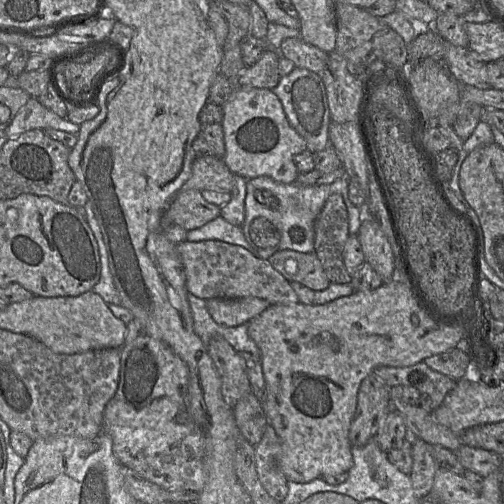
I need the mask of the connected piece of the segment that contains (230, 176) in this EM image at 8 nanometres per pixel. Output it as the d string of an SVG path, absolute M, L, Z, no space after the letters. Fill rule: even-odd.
M196 157L192 164L192 173L180 191L195 189L232 192L235 174L221 157Z

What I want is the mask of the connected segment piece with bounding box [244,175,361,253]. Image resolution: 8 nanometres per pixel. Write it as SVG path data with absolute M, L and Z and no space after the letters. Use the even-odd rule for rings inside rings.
M346 175L337 179L331 184L320 185L320 186L302 185L300 183L297 183L296 181L290 184L284 184L284 183L277 182L267 176L259 176L256 178L248 179L246 185L247 187L246 187L246 197L245 197L245 224L244 224L245 230L249 230L249 235L250 235L250 225L252 221L257 217L264 217L267 220L269 220L280 232L279 243L275 247L261 248L262 250L270 249L271 251L276 249L277 252L281 250L294 250L301 253L313 252L315 219L323 209L327 198L334 193L340 194L343 197L343 200L345 202L347 212L348 212L349 235L358 237L358 231L361 225L361 221L360 221L361 208L353 205L349 199L349 191L348 191L349 178ZM257 191L259 191L261 197L262 195L267 194L268 199L272 199L272 200L268 201L268 203L264 203L264 204L260 203L257 200Z

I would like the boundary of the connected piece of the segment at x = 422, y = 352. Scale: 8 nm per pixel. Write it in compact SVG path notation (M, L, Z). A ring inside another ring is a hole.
M395 278L388 283L383 283L375 290L354 291L349 296L343 296L325 304L307 305L300 302L295 304L270 305L266 310L248 322L248 335L260 349L260 362L264 374L266 390L262 407L268 424L276 431L282 445L280 460L281 469L288 481L307 483L316 478L348 473L353 466L353 457L349 441L349 430L356 410L357 395L360 384L364 378L373 373L379 366L407 367L422 362L424 359L449 351L455 347L464 346L466 331L460 325L443 325L436 323L418 305L409 286L401 278Z

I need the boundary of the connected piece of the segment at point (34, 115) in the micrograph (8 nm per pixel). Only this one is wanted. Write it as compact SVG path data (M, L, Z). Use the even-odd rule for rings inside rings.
M30 98L19 110L4 134L8 139L15 139L22 133L34 129L57 129L71 134L78 134L80 125L61 118L44 107L37 98Z

